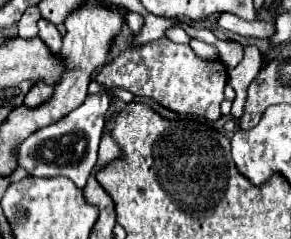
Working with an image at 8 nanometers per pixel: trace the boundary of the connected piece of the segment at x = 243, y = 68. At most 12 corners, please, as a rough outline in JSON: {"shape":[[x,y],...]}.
{"shape":[[245,46],[243,60],[229,70],[237,92],[231,116],[243,114],[247,88],[261,70],[257,46]]}

